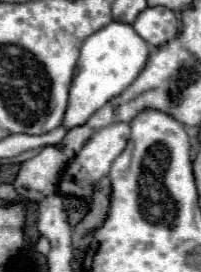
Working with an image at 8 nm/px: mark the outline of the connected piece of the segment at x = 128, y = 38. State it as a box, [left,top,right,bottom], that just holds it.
[63,22,151,128]

